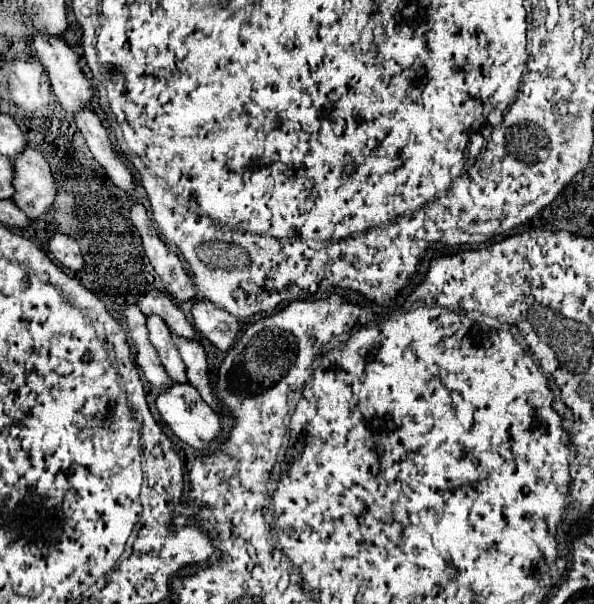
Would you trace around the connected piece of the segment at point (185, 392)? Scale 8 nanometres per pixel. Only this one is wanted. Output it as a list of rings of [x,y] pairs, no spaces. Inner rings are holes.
[[[173,383],[169,389],[163,389],[157,397],[157,409],[159,409],[163,421],[173,429],[173,433],[181,441],[185,441],[187,445],[197,449],[199,453],[209,451],[207,443],[217,439],[217,435],[221,431],[219,415],[201,399],[197,389],[193,389],[193,385],[189,385],[189,383]]]

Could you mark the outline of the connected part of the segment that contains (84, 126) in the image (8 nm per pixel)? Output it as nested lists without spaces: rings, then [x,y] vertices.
[[[81,109],[81,113],[73,113],[71,117],[73,117],[77,129],[83,133],[93,157],[105,167],[105,171],[111,175],[113,183],[125,191],[131,191],[135,187],[133,175],[129,173],[125,163],[113,149],[107,129],[99,121],[99,117],[91,109]]]

